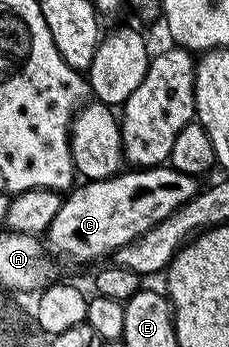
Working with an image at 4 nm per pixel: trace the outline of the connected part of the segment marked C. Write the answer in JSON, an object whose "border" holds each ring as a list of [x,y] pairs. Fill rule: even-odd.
{"border":[[[160,164],[157,166],[152,166],[150,168],[131,168],[128,169],[128,174],[126,172],[120,172],[115,174],[112,178],[106,178],[105,180],[97,180],[96,182],[87,180],[82,184],[76,185],[74,189],[70,191],[64,197],[63,203],[61,204],[61,212],[57,212],[57,216],[53,216],[53,224],[49,224],[47,233],[45,235],[45,246],[48,251],[56,259],[64,258],[67,262],[95,262],[98,263],[100,260],[98,258],[103,258],[106,256],[114,255],[117,248],[121,248],[125,244],[129,244],[134,240],[134,238],[140,238],[145,232],[149,232],[149,228],[153,228],[153,224],[161,224],[161,220],[165,220],[165,216],[169,216],[173,212],[177,212],[181,208],[181,204],[188,202],[194,194],[199,193],[201,189],[200,179],[193,174],[186,174],[185,172],[177,172],[172,170],[170,165]]]}

